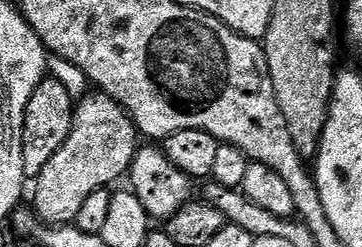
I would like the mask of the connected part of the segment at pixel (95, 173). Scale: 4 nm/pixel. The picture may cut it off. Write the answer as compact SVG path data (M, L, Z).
M93 90L90 96L85 96L82 100L80 97L67 142L63 142L63 146L55 150L51 162L47 162L47 166L43 166L41 173L35 177L35 211L38 217L49 226L72 225L92 193L113 186L124 172L126 175L132 169L138 147L137 125L119 101L112 100L100 90Z

